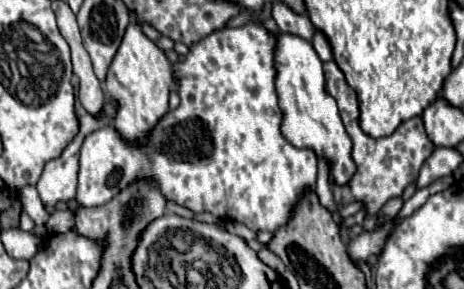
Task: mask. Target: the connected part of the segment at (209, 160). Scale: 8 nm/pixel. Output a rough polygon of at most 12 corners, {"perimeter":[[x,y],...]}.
{"perimeter":[[221,29],[177,61],[181,105],[133,147],[81,145],[77,203],[137,175],[277,231],[317,157],[283,139],[277,39]]}

